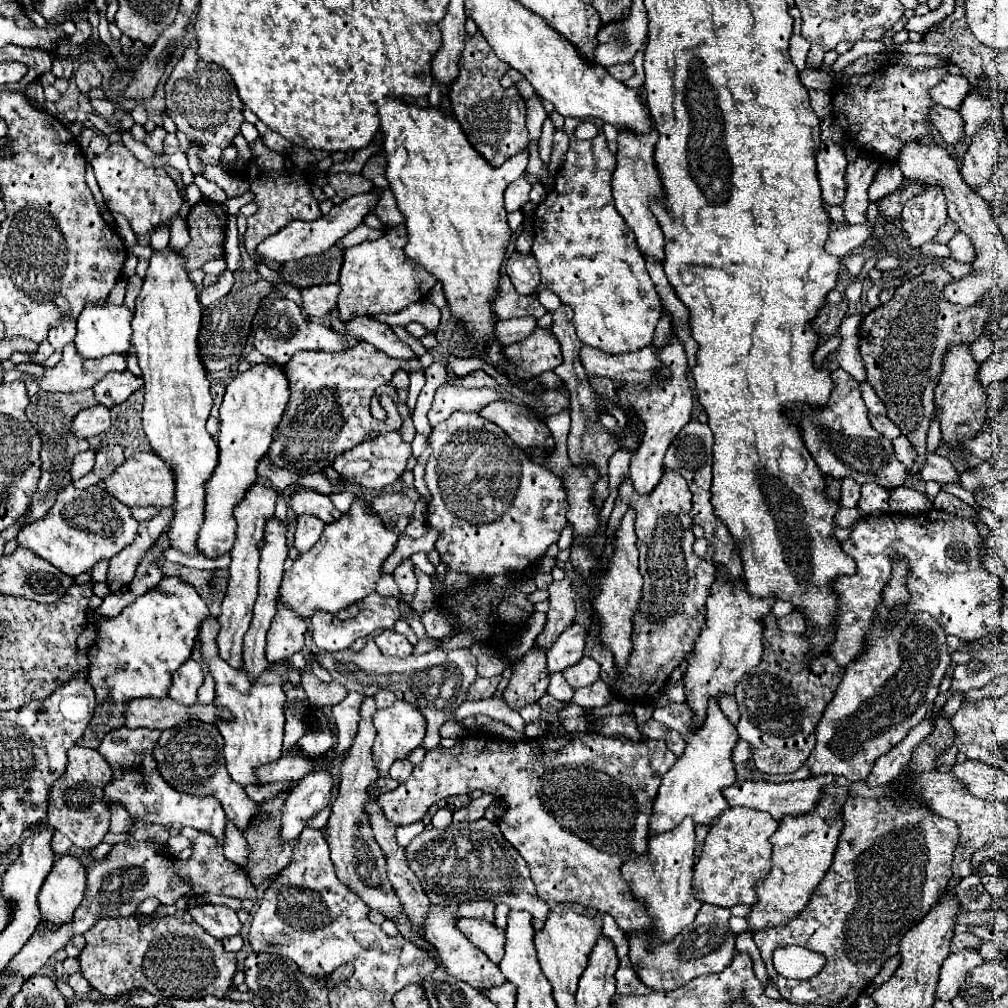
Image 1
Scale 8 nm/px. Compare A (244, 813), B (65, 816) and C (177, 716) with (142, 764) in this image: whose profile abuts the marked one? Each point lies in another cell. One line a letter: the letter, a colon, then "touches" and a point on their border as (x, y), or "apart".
A: touches (181, 791)
B: touches (111, 777)
C: touches (141, 727)

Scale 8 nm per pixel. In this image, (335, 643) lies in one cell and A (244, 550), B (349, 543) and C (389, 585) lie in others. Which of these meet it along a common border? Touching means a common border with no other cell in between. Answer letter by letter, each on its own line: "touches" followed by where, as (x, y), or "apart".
A: apart
B: touches (323, 610)
C: touches (385, 596)

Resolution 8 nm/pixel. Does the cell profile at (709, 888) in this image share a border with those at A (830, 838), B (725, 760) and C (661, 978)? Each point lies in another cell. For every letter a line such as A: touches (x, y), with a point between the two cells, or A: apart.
A: touches (770, 866)
B: touches (718, 815)
C: touches (716, 905)

